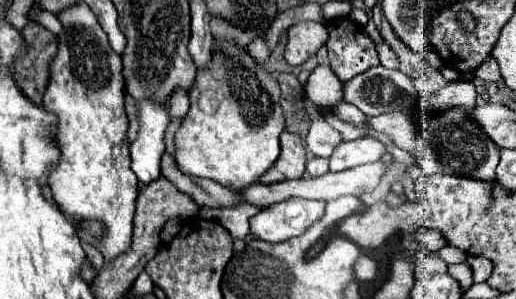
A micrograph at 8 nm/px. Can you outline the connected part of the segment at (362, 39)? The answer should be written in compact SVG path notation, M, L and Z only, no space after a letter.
M350 17L328 19L324 25L328 29L328 59L332 71L342 83L350 81L370 67L380 65L376 45L362 25Z

